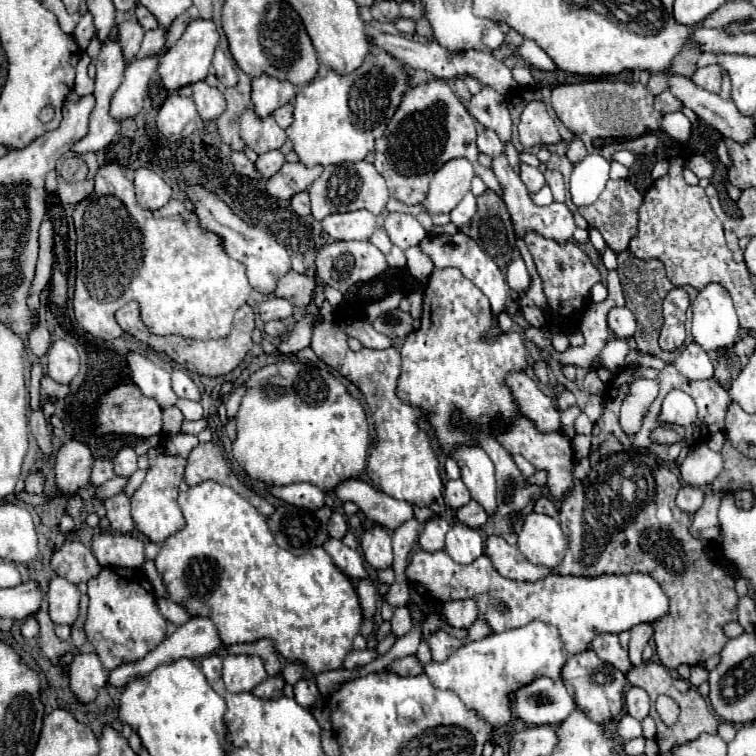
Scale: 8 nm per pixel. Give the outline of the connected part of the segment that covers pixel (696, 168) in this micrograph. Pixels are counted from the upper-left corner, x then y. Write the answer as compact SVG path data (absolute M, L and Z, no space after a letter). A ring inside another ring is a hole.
M693 156L691 160L689 160L689 164L687 164L697 176L699 176L699 179L702 178L708 178L710 179L711 176L713 176L713 172L715 172L715 168L713 168L713 164L705 158L705 156Z

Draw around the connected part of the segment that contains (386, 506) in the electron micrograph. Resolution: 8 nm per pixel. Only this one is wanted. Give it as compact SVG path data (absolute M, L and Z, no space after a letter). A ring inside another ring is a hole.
M345 480L335 488L335 492L343 502L355 502L371 522L385 526L390 531L413 518L413 508L407 502L391 498L363 480Z

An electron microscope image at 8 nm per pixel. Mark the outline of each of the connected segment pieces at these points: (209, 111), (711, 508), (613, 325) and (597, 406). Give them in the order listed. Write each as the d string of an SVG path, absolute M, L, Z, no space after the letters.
M195 82L195 84L183 86L179 94L193 98L197 112L205 124L211 120L217 120L225 112L225 106L227 106L223 92L219 88L209 86L207 82Z
M709 492L703 506L693 514L691 522L691 536L697 540L709 540L717 542L719 540L719 522L717 522L717 510L721 502L721 492Z
M625 306L611 308L609 316L607 316L607 322L609 322L609 328L615 332L617 338L631 338L635 334L635 330L637 330L635 316Z
M592 395L585 405L583 412L596 423L602 416L604 409L604 398L598 395Z

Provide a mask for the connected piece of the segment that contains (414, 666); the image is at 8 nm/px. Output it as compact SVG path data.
M405 656L405 658L395 660L395 662L389 666L389 670L393 670L393 672L399 674L399 676L417 676L417 674L423 672L423 666L421 666L421 662L417 660L417 656Z

